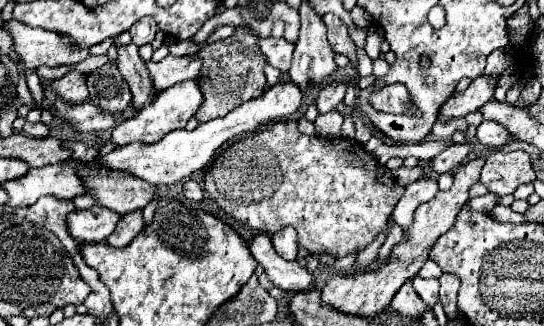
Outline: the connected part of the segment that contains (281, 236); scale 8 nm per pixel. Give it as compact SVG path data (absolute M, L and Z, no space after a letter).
M284 228L284 230L276 232L272 236L272 244L284 260L296 260L296 256L298 256L298 238L296 238L296 232L292 232L292 228Z

